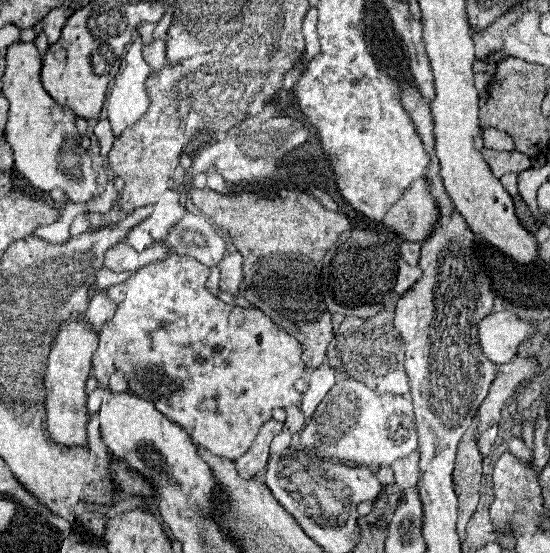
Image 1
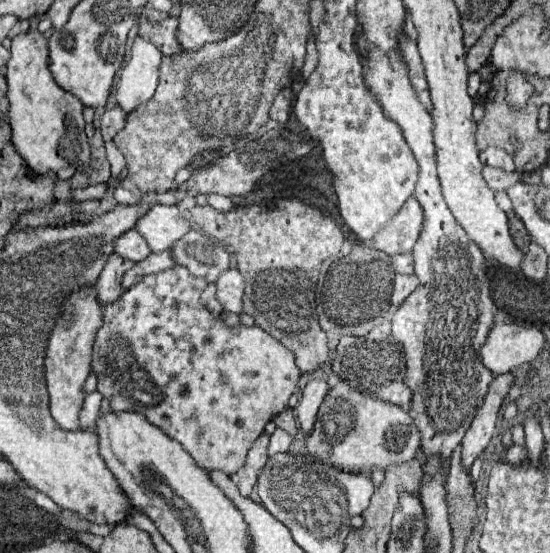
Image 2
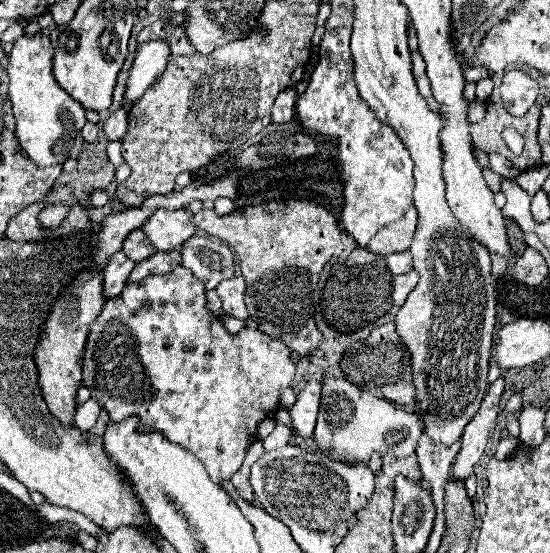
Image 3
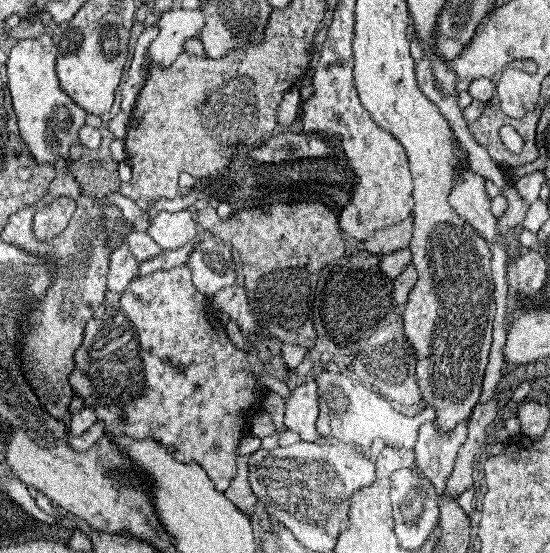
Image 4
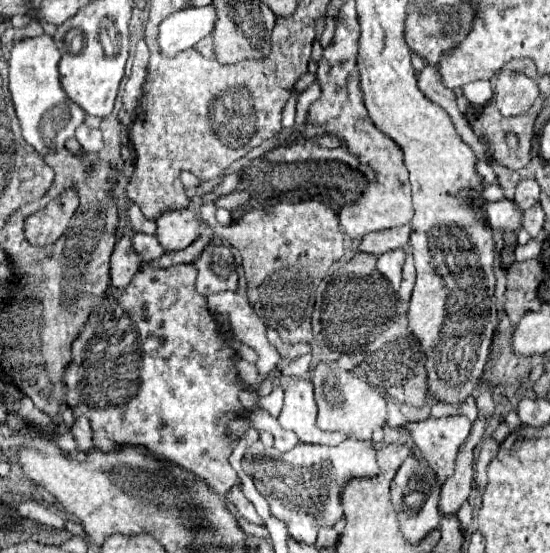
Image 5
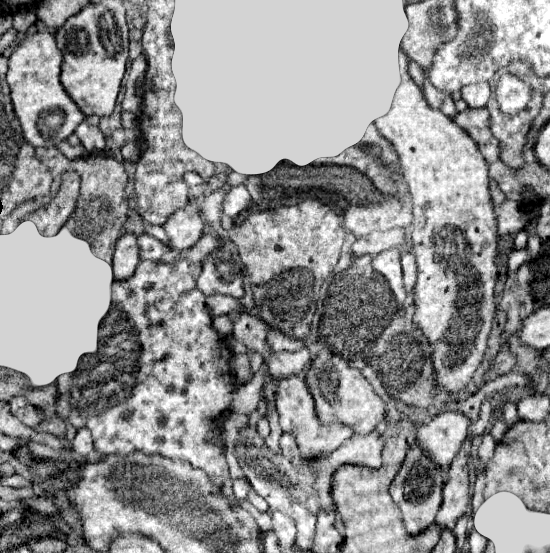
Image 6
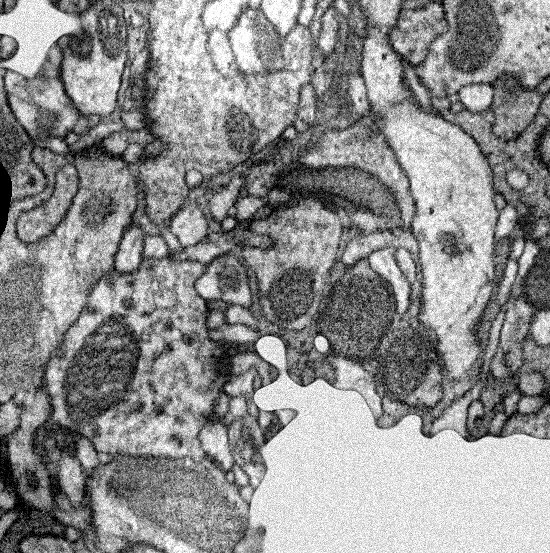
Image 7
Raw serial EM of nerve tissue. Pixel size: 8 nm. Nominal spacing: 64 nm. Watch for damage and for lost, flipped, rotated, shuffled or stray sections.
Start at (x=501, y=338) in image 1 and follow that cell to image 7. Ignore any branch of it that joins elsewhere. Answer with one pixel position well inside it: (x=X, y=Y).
(x=549, y=326)

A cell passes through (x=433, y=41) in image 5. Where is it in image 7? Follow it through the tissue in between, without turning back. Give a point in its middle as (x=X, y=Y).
(x=416, y=30)

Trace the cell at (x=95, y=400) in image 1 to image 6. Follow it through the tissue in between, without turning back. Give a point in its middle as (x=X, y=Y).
(x=83, y=445)

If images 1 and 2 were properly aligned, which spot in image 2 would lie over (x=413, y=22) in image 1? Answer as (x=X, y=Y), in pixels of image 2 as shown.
(x=409, y=35)

